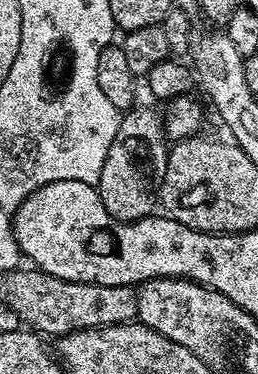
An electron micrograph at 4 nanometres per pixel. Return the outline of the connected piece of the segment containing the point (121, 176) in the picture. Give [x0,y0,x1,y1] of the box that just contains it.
[96,106,168,222]

